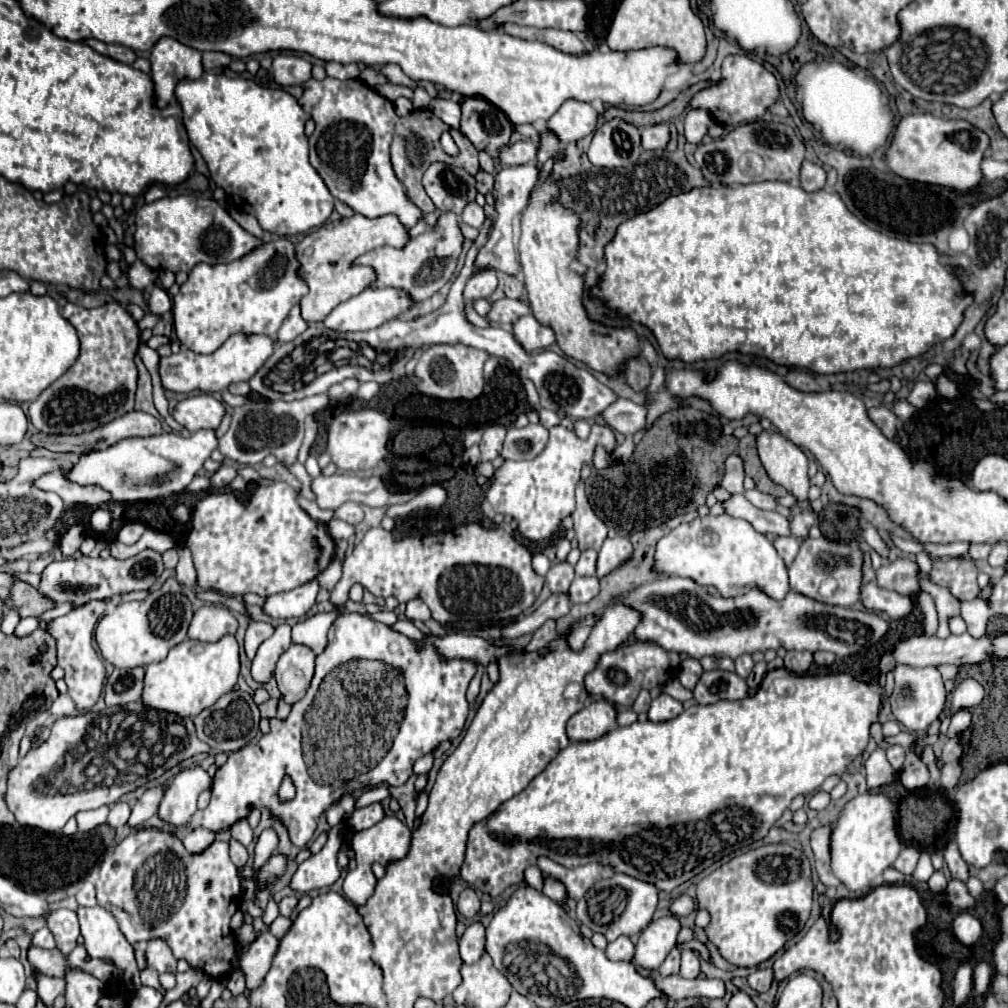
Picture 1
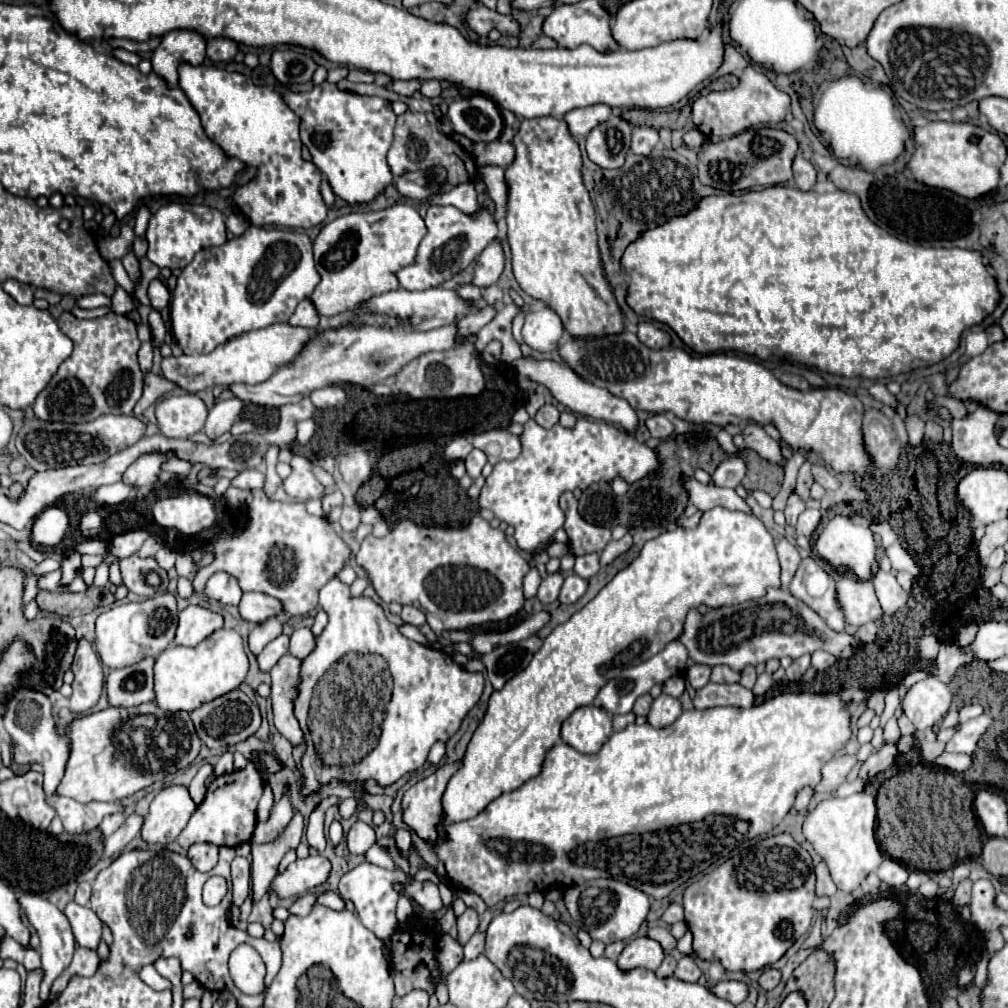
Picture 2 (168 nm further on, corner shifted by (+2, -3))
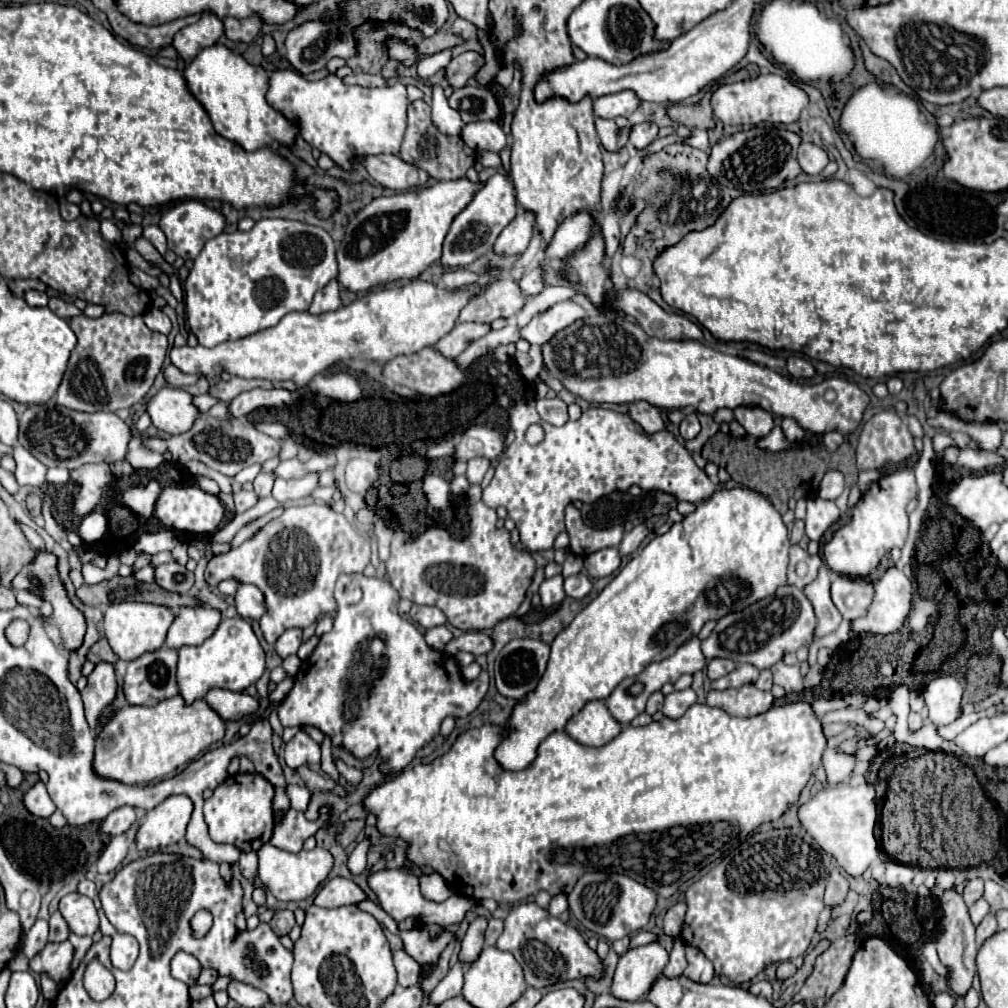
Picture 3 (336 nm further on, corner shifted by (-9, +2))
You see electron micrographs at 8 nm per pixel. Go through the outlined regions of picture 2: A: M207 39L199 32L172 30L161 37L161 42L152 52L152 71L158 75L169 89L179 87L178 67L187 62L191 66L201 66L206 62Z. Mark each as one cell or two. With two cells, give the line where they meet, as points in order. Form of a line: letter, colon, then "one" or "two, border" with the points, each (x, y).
A: one

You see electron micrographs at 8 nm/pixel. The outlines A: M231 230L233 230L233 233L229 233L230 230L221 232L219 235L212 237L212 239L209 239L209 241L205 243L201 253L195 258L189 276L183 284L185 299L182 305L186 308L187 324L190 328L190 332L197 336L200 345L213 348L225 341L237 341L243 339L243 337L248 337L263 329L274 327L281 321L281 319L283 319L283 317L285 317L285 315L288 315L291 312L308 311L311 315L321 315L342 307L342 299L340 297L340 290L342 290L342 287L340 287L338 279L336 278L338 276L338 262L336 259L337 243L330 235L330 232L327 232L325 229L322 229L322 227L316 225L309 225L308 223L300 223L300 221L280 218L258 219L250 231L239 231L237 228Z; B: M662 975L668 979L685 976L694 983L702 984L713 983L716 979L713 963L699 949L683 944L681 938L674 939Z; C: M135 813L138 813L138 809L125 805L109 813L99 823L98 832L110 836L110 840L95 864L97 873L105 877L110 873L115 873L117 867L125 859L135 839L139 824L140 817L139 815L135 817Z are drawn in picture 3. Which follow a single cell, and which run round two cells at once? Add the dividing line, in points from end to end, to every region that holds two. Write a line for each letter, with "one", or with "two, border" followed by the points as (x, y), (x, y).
A: two, border (335, 278), (332, 278), (312, 296), (308, 310)
B: two, border (686, 946), (685, 958), (687, 964), (682, 973), (683, 975)
C: two, border (138, 822), (136, 821), (124, 832), (110, 838)

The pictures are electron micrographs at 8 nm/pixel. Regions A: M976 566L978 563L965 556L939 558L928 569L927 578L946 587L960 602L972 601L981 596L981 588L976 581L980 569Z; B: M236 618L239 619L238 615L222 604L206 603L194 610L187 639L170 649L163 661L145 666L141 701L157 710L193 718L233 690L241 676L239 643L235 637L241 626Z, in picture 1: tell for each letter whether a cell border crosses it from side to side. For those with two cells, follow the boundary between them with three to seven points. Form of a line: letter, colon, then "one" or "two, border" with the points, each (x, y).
A: one
B: two, border (234, 635), (224, 634), (213, 642), (187, 638)

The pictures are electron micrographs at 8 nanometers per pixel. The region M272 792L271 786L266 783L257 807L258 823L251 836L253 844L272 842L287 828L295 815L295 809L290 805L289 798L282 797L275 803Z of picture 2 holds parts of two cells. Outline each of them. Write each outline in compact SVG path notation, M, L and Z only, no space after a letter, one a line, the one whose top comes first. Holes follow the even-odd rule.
M266 783L257 807L257 817L260 823L264 823L268 816L271 815L272 806L275 804L272 792L271 786Z
M282 797L276 802L271 809L271 815L268 816L264 823L258 821L251 836L251 843L256 845L267 844L279 836L281 832L290 824L295 809L290 805L289 798Z

